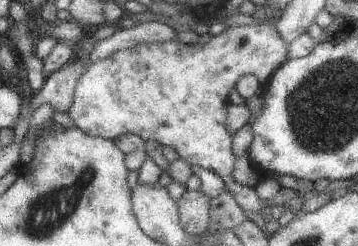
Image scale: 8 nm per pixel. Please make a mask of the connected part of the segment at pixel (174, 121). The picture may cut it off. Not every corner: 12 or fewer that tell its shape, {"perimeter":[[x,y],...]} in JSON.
{"perimeter":[[274,25],[207,43],[141,42],[90,63],[73,126],[167,145],[218,175],[243,211],[231,177],[228,95],[286,60]]}

